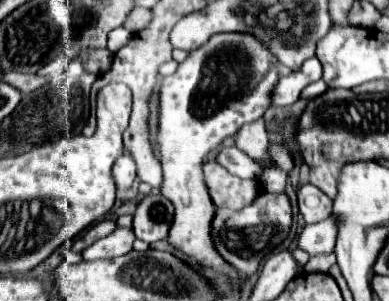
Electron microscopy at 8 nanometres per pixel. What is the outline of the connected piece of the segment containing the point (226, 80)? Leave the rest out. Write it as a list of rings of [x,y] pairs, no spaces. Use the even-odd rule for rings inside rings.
[[[220,32],[204,46],[192,50],[178,70],[166,76],[158,96],[158,132],[156,146],[164,170],[160,192],[170,198],[176,208],[168,240],[174,248],[198,258],[204,266],[228,272],[232,282],[242,282],[238,272],[222,260],[210,238],[210,222],[214,204],[202,180],[202,164],[206,156],[218,148],[228,136],[264,116],[272,106],[272,96],[278,86],[280,60],[264,42],[252,34]]]

